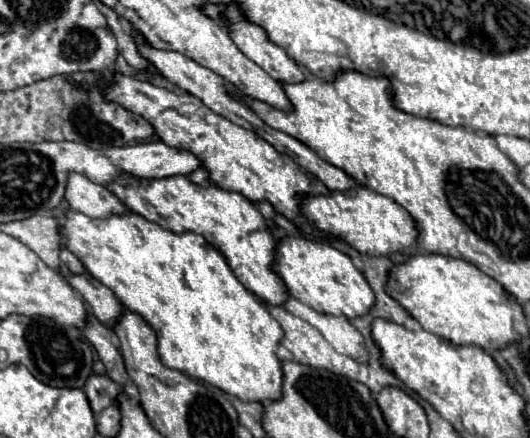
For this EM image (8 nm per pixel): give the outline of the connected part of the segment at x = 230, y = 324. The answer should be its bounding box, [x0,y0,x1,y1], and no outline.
[63,210,283,402]

